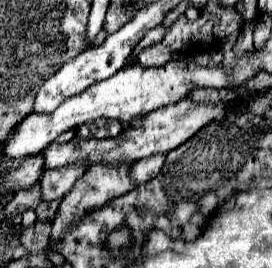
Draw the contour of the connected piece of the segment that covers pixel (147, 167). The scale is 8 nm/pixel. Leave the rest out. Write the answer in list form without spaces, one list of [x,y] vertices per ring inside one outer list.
[[[166,153],[150,155],[150,157],[144,157],[144,159],[136,161],[134,167],[132,167],[132,173],[130,173],[132,181],[136,181],[136,185],[140,185],[140,183],[146,183],[146,181],[154,179],[160,173],[164,161],[166,161]]]

